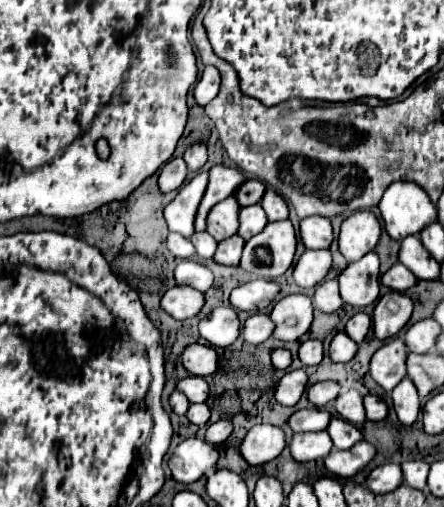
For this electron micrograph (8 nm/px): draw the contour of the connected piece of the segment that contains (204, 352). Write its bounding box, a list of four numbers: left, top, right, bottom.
[182,343,218,377]

